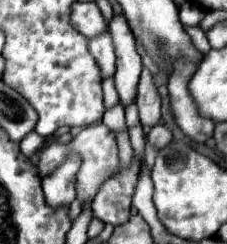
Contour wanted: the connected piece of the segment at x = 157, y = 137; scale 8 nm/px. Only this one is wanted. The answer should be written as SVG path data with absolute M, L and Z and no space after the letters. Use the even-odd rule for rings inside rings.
M156 125L150 133L148 133L148 143L156 149L162 149L162 147L168 147L172 141L172 133L166 125Z

